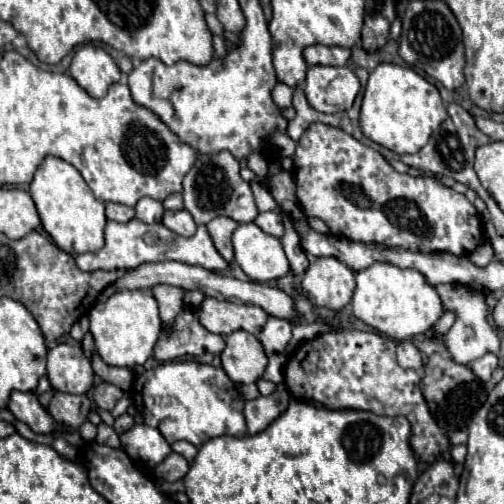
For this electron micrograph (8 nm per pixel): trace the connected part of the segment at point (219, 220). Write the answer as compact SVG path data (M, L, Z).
M215 217L213 221L207 223L209 235L217 247L217 251L221 253L223 259L233 261L233 245L231 245L231 235L237 229L237 221L229 219L229 217Z

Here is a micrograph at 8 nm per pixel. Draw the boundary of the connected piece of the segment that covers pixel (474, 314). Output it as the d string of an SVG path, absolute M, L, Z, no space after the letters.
M437 285L437 291L445 303L447 311L457 311L457 321L445 335L445 345L451 353L451 357L461 363L469 365L471 361L479 359L485 353L499 353L499 337L491 321L487 319L487 305L485 305L485 295L481 291L469 291L465 285Z

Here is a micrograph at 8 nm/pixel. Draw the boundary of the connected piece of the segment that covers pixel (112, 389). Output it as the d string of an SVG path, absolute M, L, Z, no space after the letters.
M101 383L95 387L95 393L93 393L93 399L97 403L99 409L105 409L105 411L111 411L115 407L115 403L123 397L123 391L111 383Z

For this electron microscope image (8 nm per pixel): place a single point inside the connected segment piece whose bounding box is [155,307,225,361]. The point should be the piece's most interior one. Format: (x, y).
(189, 336)

